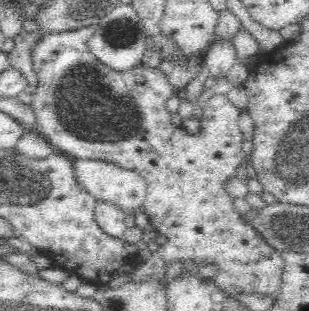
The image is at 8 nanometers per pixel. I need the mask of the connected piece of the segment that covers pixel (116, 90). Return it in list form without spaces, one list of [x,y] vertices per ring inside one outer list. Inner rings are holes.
[[[92,26],[79,27],[79,30],[75,31],[59,31],[49,32],[38,42],[33,49],[33,66],[34,71],[38,76],[38,84],[36,85],[36,91],[32,93],[33,102],[32,110],[34,111],[33,116],[35,117],[36,124],[34,131],[42,134],[47,141],[53,146],[54,150],[62,151],[75,158],[103,158],[109,162],[117,163],[117,166],[124,168],[125,170],[132,170],[139,173],[143,179],[145,179],[146,196],[145,200],[141,202],[140,208],[143,208],[143,212],[147,214],[153,227],[158,231],[159,234],[168,238],[167,242],[167,254],[166,256],[151,256],[145,261],[139,261],[139,266],[135,272],[131,275],[131,279],[143,278],[147,276],[147,272],[155,272],[155,277],[166,277],[165,269],[166,265],[174,260],[184,262],[186,259],[192,259],[195,263],[201,262],[201,260],[212,260],[215,264],[218,264],[220,268],[220,275],[216,276],[214,280],[219,286],[223,286],[229,293],[234,294],[237,288],[246,290],[247,293],[265,293],[275,294],[281,288],[282,285],[282,274],[285,268],[284,258],[279,254],[279,251],[268,239],[256,229],[256,226],[241,214],[235,207],[235,196],[227,192],[227,184],[237,178],[238,172],[244,171],[245,160],[247,155],[241,149],[243,146],[243,133],[239,127],[239,116],[241,110],[237,109],[234,104],[227,98],[227,95],[213,94],[207,101],[207,105],[203,109],[203,116],[201,123],[196,128],[192,125],[178,127],[171,121],[171,112],[167,110],[167,101],[175,95],[165,75],[159,71],[148,67],[145,63],[139,63],[135,68],[131,70],[118,73],[117,71],[111,70],[109,67],[102,65],[91,53],[89,52],[88,38],[91,34]]]

